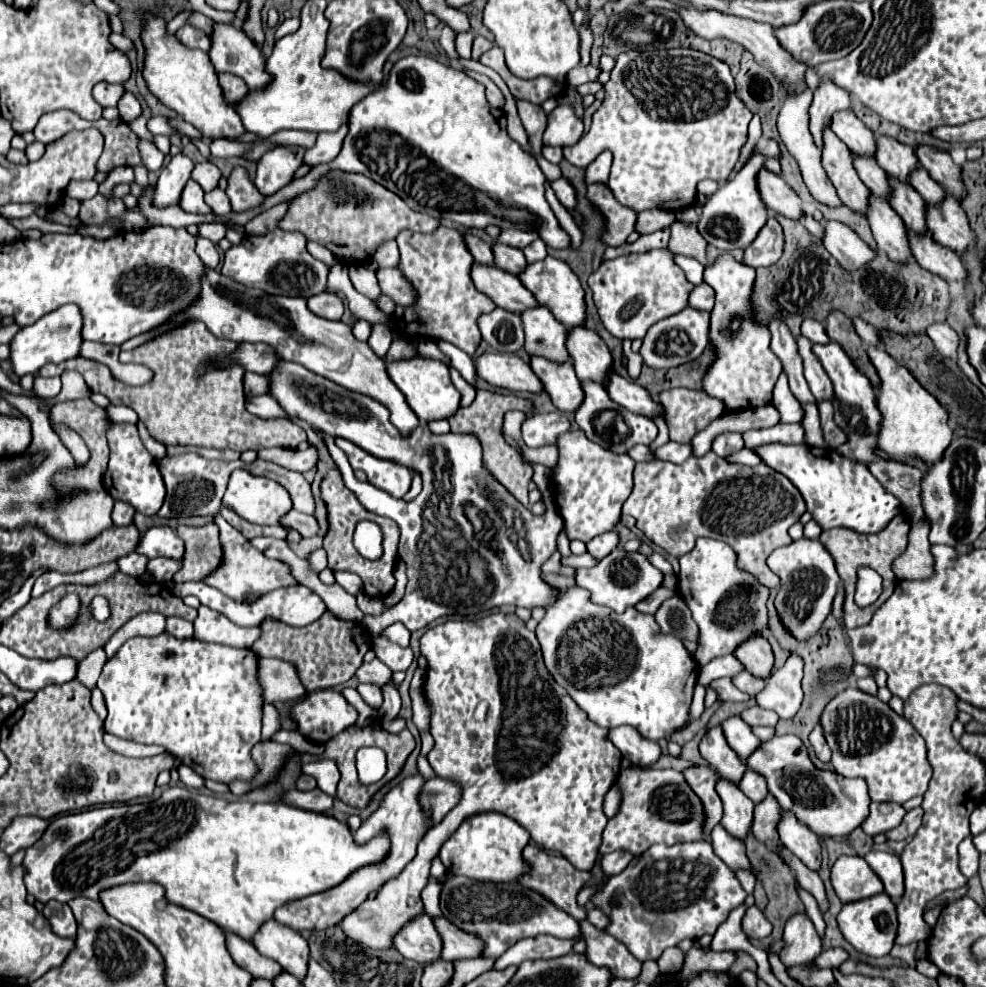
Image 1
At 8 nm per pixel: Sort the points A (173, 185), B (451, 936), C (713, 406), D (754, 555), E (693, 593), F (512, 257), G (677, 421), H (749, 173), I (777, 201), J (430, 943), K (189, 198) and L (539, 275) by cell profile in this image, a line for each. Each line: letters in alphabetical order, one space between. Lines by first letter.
A
B
C G
D
E
F
H
I
J
K
L

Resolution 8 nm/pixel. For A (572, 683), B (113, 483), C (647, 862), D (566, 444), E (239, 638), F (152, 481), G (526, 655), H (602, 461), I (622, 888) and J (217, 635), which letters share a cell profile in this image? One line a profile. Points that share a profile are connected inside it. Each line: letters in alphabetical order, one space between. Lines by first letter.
A
B F
C I
D H
E J
G

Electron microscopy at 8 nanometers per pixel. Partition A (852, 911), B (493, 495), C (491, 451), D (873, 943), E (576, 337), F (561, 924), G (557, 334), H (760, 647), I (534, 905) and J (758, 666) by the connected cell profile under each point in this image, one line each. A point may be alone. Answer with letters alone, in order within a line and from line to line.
A D
B
C
E
F I
G
H J

